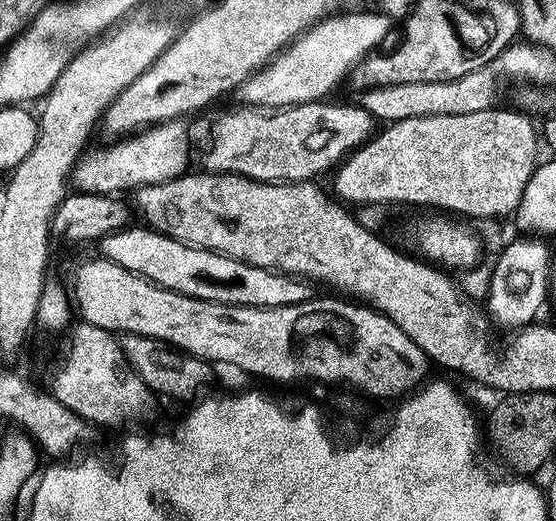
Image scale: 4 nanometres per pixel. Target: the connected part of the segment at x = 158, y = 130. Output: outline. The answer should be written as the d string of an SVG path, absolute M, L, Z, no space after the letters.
M179 121L160 123L134 137L115 141L112 147L88 150L75 167L73 183L84 195L122 196L122 191L134 192L155 183L168 183L181 175L188 174L191 163L191 143L187 131Z

